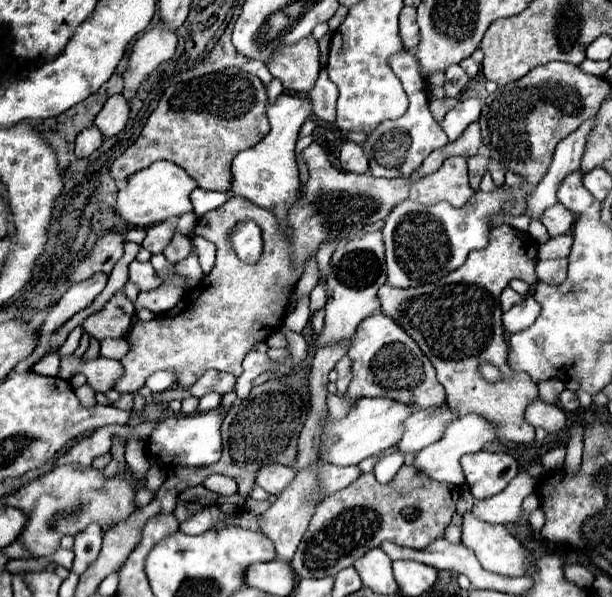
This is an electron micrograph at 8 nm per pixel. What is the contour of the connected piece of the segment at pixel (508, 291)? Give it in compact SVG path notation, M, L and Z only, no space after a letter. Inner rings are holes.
M506 286L504 290L502 290L502 312L508 312L514 304L520 304L522 300L524 300L524 296L520 296L518 292L514 292L510 286Z

